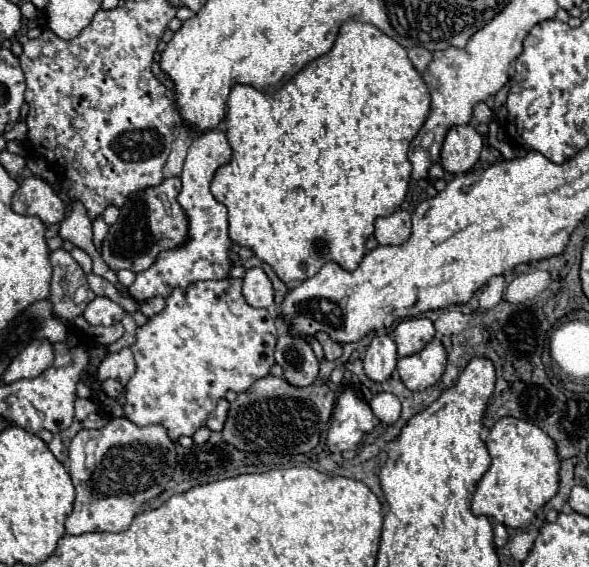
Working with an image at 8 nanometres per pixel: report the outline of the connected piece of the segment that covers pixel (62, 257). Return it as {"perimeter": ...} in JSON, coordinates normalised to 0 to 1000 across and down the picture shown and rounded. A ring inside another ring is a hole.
{"perimeter":[[[98,437],[85,448],[85,462],[92,473],[88,483],[88,522],[85,533],[92,536],[92,554],[102,557],[105,564],[122,564],[129,557],[139,557],[143,540],[126,533],[126,519],[136,504],[143,504],[149,511],[149,529],[160,526],[156,511],[149,508],[146,497],[146,483],[136,473],[136,466],[119,451],[119,444],[112,444],[109,437]]]}

